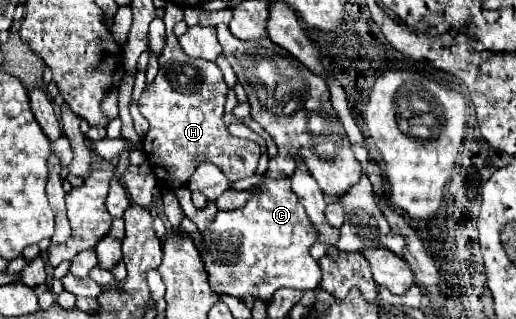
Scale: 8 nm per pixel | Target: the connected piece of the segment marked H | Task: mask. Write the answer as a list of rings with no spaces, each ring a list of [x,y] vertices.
[[[167,29],[167,45],[163,49],[163,55],[159,57],[159,73],[157,73],[155,81],[141,93],[141,99],[137,103],[141,115],[149,121],[149,131],[145,133],[141,145],[143,145],[145,157],[151,165],[155,179],[161,183],[163,189],[175,191],[175,189],[187,185],[187,179],[191,179],[191,175],[195,173],[195,167],[203,161],[215,163],[229,181],[237,181],[237,179],[255,175],[257,161],[261,155],[259,145],[253,141],[229,135],[227,125],[223,123],[225,95],[227,95],[227,85],[223,81],[219,67],[211,61],[191,59],[189,55],[185,55],[179,41],[175,39],[173,29]]]

